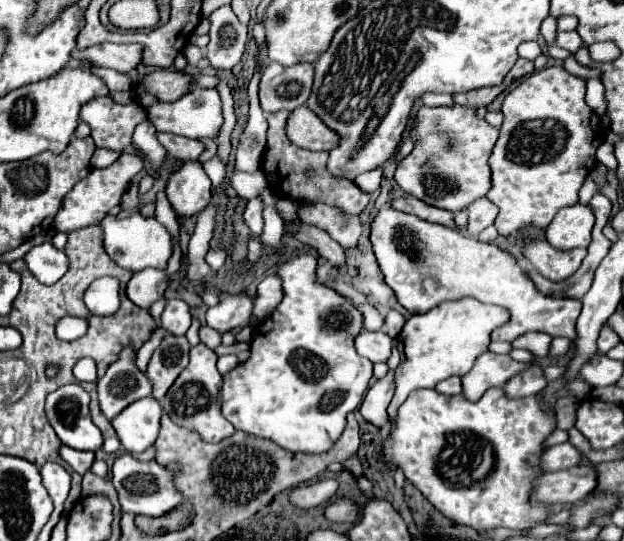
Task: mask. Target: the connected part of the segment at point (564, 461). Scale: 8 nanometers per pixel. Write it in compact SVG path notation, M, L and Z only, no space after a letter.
M558 444L554 448L548 448L542 454L542 470L544 472L554 472L554 470L566 470L576 466L582 460L582 454L578 454L578 450L570 444Z

